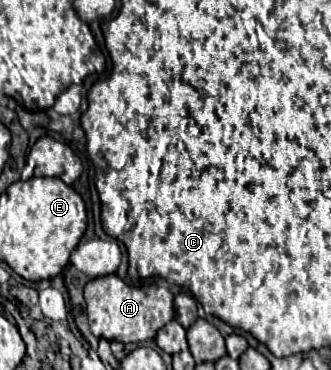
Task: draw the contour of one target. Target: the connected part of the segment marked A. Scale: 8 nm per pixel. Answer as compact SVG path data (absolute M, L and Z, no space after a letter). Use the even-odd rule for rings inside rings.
M117 274L101 276L85 284L85 302L91 332L97 338L119 342L153 340L157 330L173 318L173 294L159 284L129 286Z

